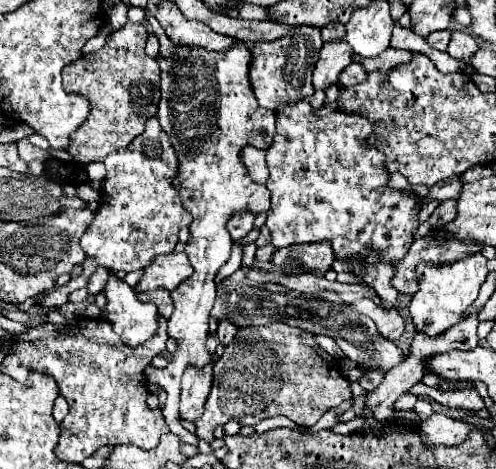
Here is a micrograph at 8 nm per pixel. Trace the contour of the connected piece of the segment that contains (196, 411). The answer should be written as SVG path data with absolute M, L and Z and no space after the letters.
M213 354L211 362L203 370L197 370L195 366L189 366L185 370L183 384L181 384L181 406L179 406L181 418L195 422L197 418L203 416L203 406L205 406L207 396L213 386L215 362L217 362L217 356Z

